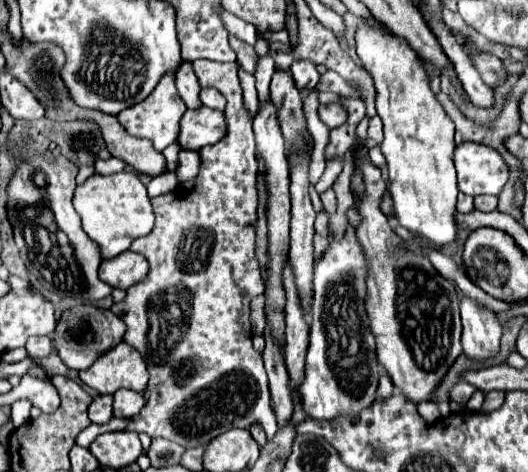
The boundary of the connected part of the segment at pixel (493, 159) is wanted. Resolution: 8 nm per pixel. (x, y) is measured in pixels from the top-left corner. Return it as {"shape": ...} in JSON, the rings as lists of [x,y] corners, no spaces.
{"shape":[[[460,143],[454,149],[458,187],[464,195],[500,195],[508,181],[508,167],[498,151],[482,143]]]}

